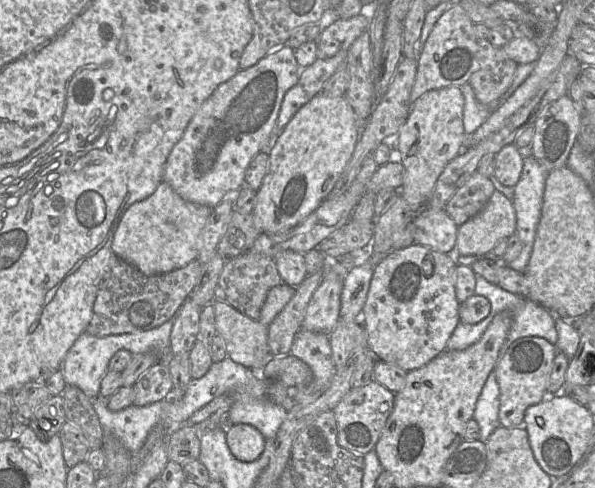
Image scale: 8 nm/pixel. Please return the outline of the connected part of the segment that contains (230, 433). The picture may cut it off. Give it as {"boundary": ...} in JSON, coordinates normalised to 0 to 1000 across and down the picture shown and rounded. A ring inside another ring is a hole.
{"boundary":[[[393,869],[380,881],[380,902],[388,928],[405,947],[432,943],[445,920],[445,898],[418,869]]]}

